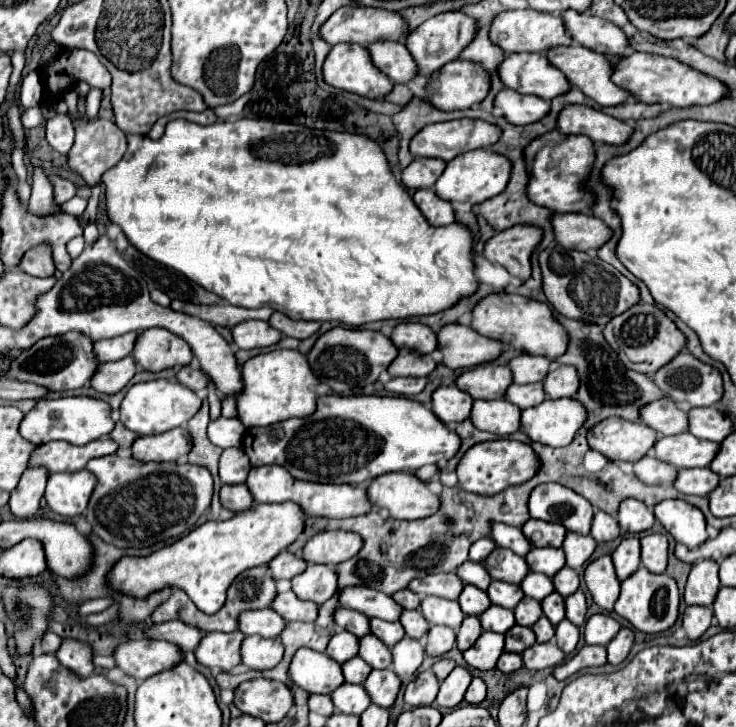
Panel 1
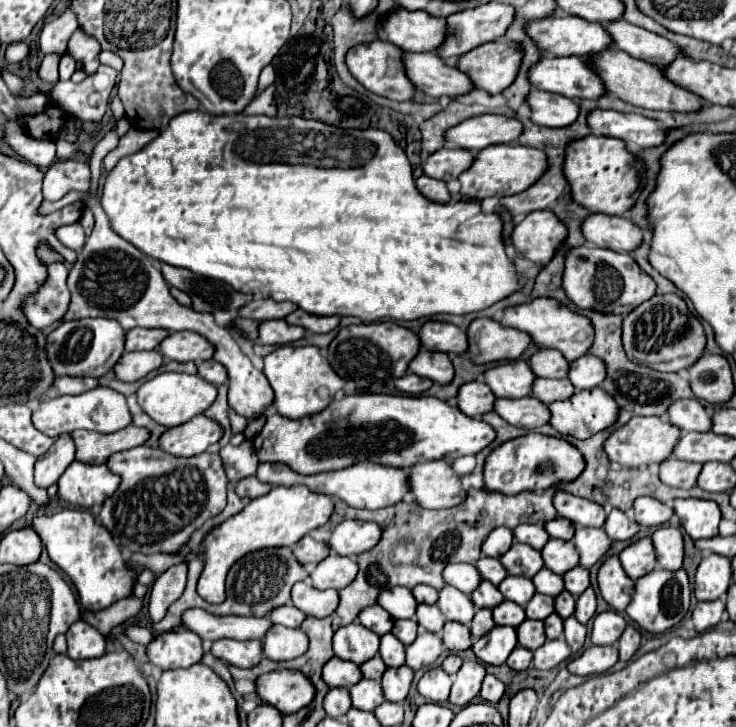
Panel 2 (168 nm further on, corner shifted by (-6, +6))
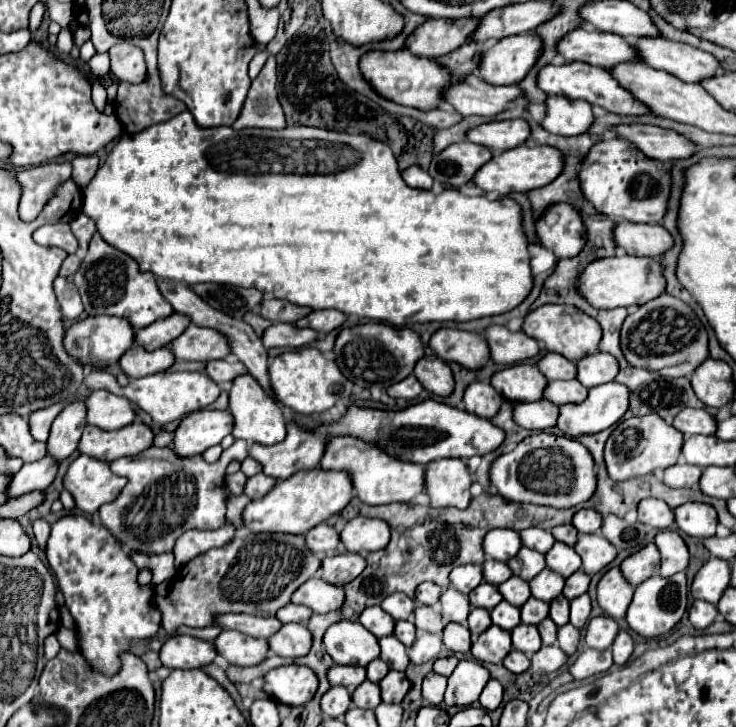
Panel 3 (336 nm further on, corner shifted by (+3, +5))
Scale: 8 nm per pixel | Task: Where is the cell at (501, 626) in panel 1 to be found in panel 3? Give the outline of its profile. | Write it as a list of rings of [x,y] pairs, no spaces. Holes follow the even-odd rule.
[[[500,601],[500,605],[496,605],[496,609],[490,611],[490,615],[492,623],[506,631],[512,631],[516,625],[520,625],[520,609],[510,605],[508,601]]]

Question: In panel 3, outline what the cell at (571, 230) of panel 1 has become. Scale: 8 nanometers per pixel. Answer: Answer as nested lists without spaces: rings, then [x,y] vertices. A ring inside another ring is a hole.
[[[616,223],[614,231],[618,247],[626,249],[628,255],[642,257],[662,257],[674,247],[674,237],[662,225],[642,225],[642,223]]]

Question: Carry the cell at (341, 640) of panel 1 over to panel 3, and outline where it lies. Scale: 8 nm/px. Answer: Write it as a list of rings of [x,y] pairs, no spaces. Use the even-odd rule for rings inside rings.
[[[338,621],[324,633],[324,649],[338,665],[366,667],[380,657],[378,639],[358,621]]]

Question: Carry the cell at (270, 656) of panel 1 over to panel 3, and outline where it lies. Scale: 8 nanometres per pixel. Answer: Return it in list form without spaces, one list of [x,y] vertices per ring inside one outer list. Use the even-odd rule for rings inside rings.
[[[288,623],[270,639],[270,651],[280,657],[302,657],[312,647],[312,633],[306,625]]]

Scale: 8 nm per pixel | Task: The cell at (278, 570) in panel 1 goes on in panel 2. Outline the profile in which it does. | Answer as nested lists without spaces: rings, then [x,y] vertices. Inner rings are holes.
[[[305,536],[293,546],[293,554],[303,566],[313,566],[329,554],[329,546],[325,542],[315,542],[311,536]]]

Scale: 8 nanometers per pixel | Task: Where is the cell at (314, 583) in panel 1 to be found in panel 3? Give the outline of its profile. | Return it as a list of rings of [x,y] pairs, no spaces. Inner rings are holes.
[[[344,553],[322,561],[322,579],[332,585],[346,585],[356,579],[366,567],[366,557],[360,553]]]

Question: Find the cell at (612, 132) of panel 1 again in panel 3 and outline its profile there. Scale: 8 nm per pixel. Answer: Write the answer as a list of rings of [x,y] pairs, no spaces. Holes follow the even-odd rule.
[[[620,125],[614,133],[658,161],[688,159],[696,153],[696,143],[676,131],[666,131],[654,125]]]

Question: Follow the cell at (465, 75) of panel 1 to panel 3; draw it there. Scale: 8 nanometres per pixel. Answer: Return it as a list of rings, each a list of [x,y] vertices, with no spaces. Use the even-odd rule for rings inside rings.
[[[538,33],[504,37],[482,55],[478,71],[492,85],[516,85],[536,65],[542,49]]]

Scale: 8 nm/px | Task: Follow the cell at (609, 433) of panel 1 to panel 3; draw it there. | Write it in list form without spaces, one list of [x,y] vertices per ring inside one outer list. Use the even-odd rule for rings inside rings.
[[[644,415],[644,417],[632,417],[624,419],[616,425],[612,435],[606,441],[606,467],[608,475],[614,481],[628,481],[634,477],[648,475],[656,469],[666,469],[678,463],[680,447],[684,445],[684,435],[676,431],[672,425],[668,425],[660,415]]]

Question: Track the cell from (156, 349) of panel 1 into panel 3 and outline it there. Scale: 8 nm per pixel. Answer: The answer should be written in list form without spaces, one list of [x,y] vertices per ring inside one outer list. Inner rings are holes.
[[[194,323],[188,325],[188,329],[170,343],[176,359],[184,361],[214,361],[214,359],[224,359],[230,355],[228,339],[220,335],[216,329],[202,329],[196,327]]]

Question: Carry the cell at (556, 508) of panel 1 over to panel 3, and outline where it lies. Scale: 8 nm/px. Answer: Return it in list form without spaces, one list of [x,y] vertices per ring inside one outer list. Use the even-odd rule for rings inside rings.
[[[580,509],[574,519],[572,519],[572,525],[580,531],[580,533],[596,533],[600,527],[602,527],[602,515],[598,511],[592,511],[592,509]]]

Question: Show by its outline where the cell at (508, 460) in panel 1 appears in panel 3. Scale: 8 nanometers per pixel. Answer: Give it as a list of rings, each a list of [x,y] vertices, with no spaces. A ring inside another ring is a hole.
[[[548,433],[530,435],[520,441],[514,451],[500,455],[490,469],[490,481],[508,501],[554,509],[570,509],[588,501],[596,491],[596,471],[590,451],[576,439]]]

